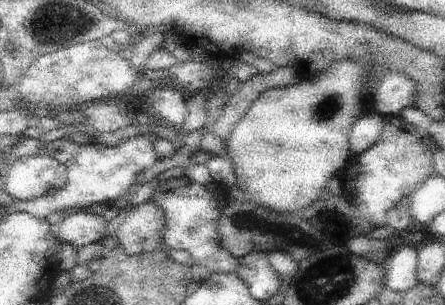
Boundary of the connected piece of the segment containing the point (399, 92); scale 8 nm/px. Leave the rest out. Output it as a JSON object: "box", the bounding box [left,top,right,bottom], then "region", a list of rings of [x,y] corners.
{"box":[374,71,418,116],"region":[[[386,71],[378,91],[375,91],[374,109],[382,116],[396,116],[409,106],[414,106],[418,89],[409,75],[402,71]]]}

